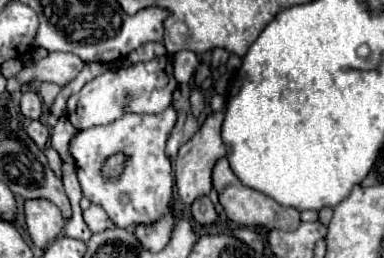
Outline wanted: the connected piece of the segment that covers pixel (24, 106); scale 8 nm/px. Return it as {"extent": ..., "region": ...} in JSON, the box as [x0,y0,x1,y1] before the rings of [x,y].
{"extent":[19,91,43,119],"region":[[[25,91],[19,103],[19,111],[27,119],[39,119],[43,115],[43,101],[35,91]]]}

